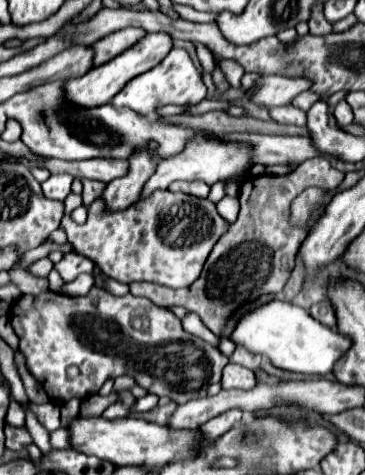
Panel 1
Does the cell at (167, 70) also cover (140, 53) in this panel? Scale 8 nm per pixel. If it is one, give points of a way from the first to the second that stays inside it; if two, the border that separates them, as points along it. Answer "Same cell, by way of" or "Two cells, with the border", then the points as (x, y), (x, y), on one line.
Two cells, with the border (111, 103), (112, 99), (124, 89), (128, 81), (159, 65), (164, 60), (164, 57), (173, 49), (174, 45)

